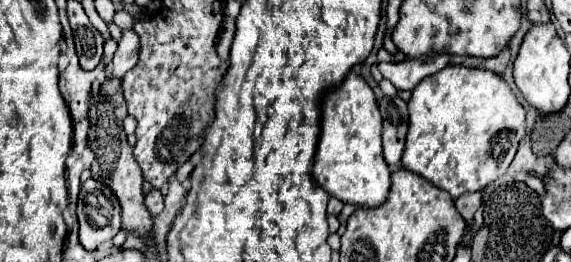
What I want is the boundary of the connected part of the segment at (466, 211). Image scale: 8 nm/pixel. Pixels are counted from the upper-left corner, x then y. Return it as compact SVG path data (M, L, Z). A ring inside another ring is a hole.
M464 192L456 200L456 208L466 218L466 222L474 220L474 212L480 208L480 204L482 204L482 192Z

